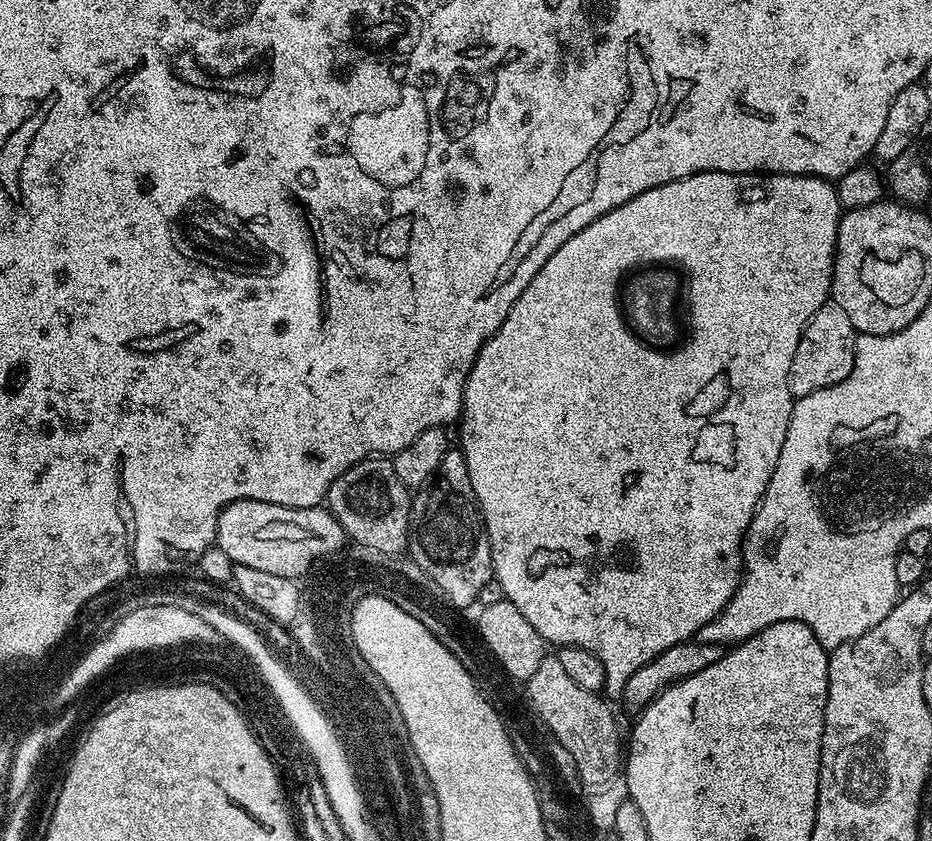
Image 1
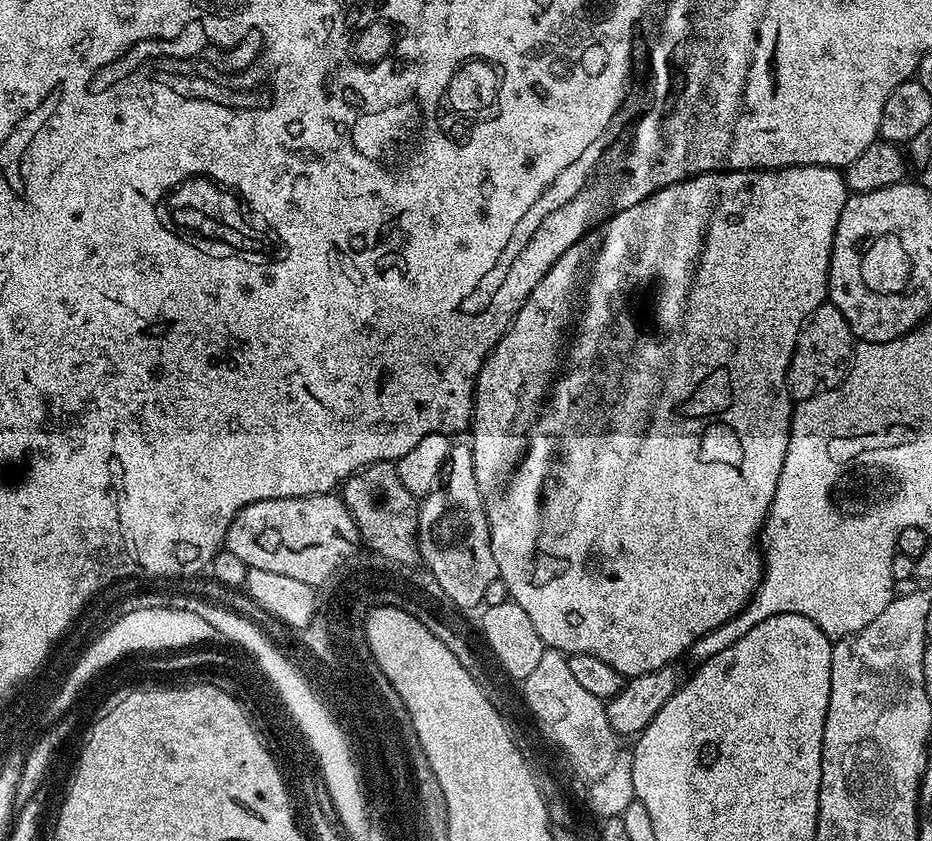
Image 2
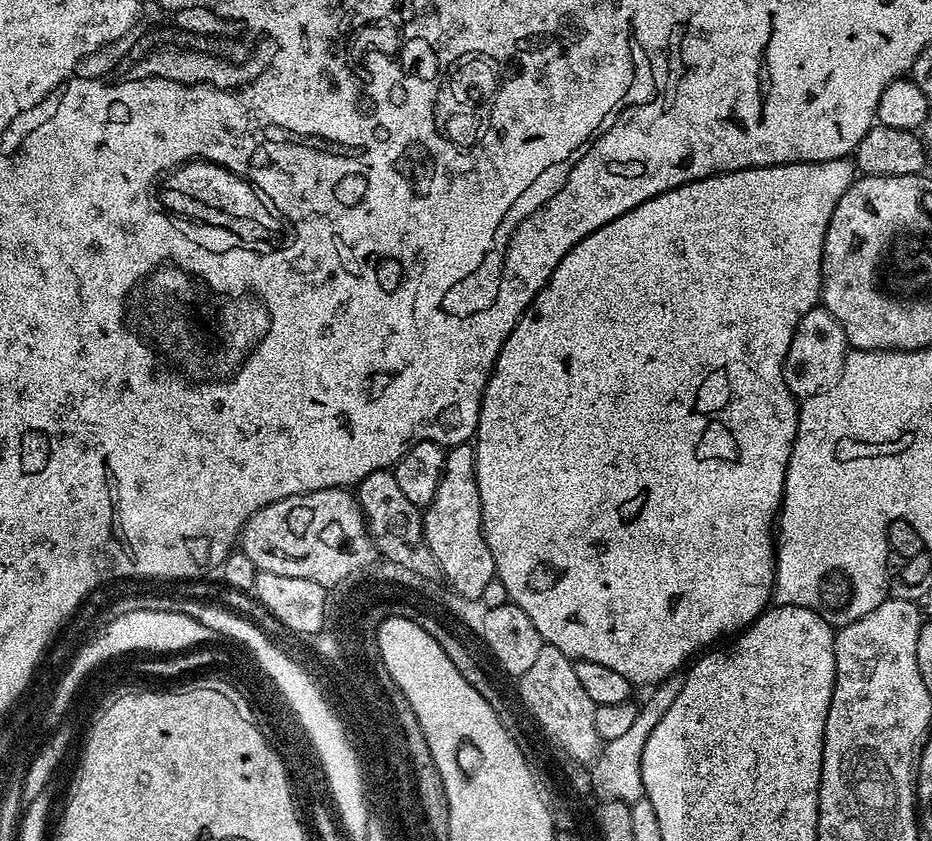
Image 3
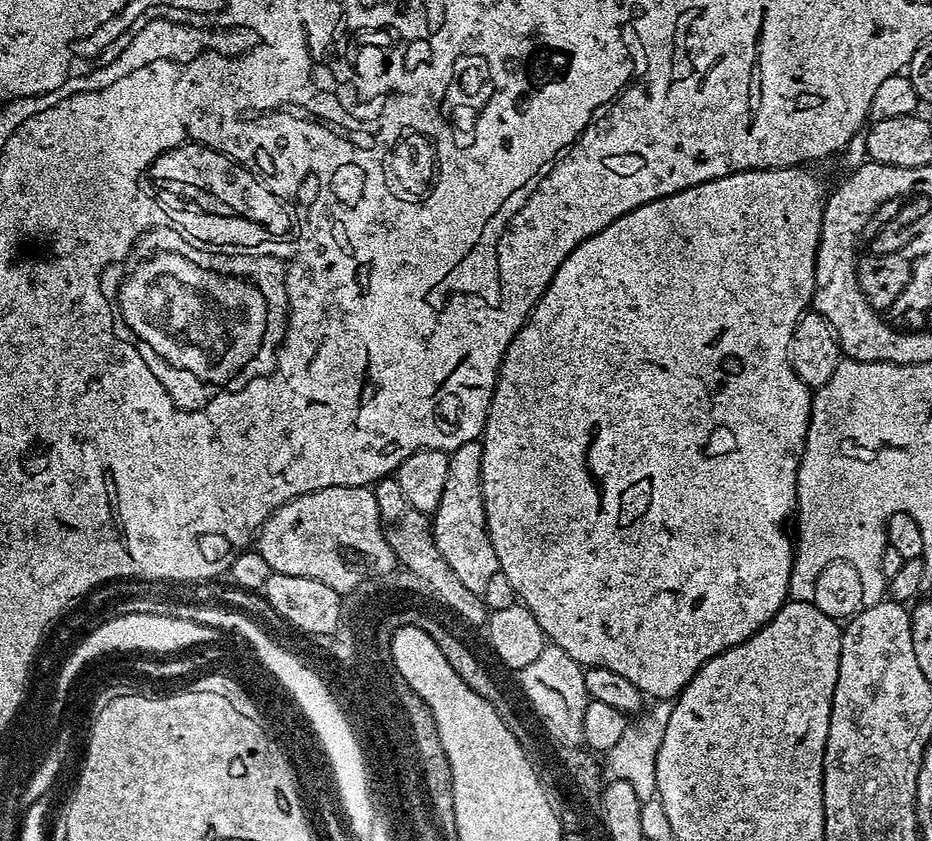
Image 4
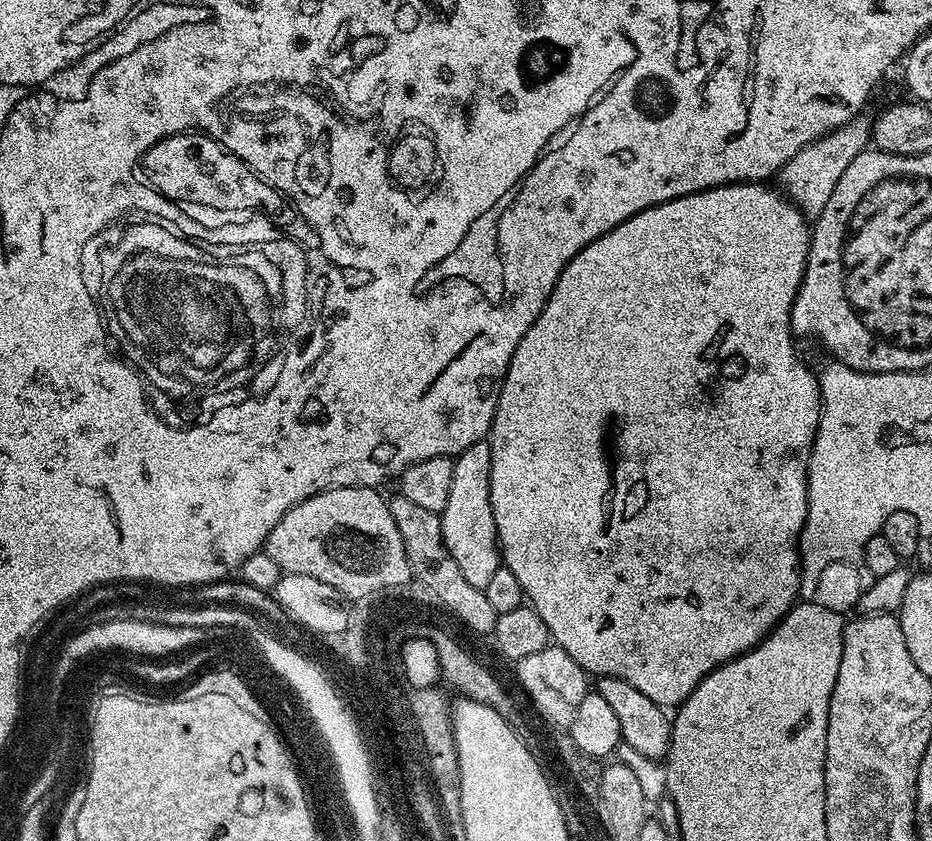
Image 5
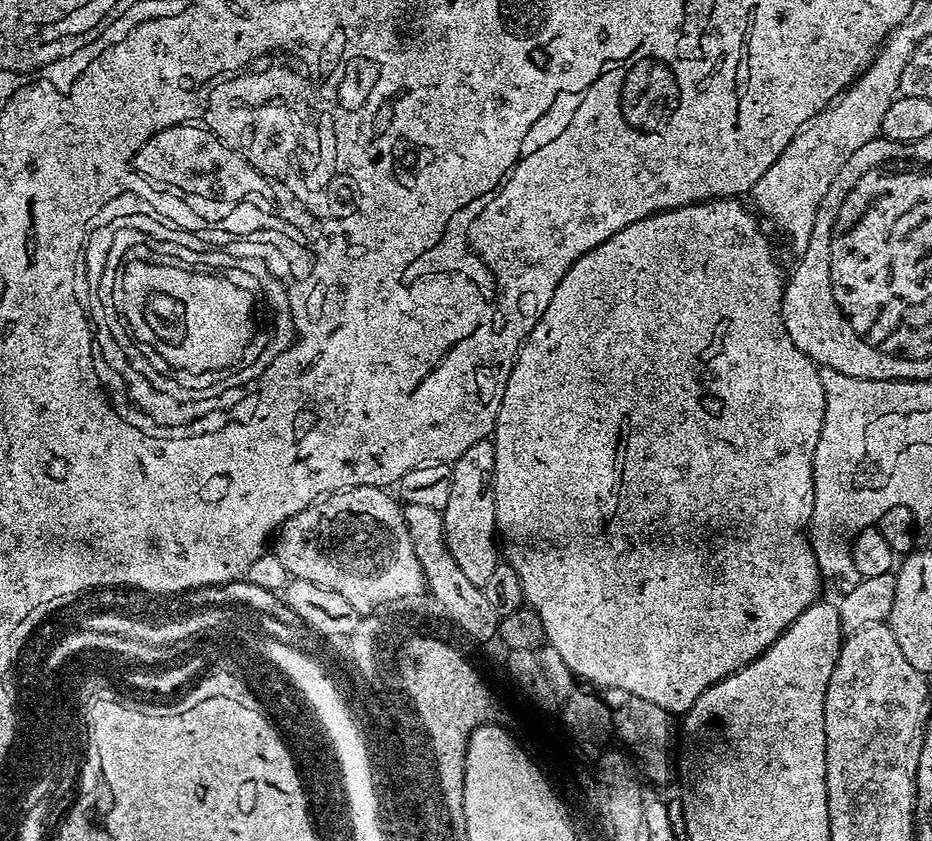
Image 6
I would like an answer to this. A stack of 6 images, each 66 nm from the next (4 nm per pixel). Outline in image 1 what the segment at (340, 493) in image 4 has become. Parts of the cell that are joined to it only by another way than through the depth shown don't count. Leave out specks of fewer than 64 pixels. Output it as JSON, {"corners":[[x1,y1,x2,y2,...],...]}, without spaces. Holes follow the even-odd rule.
{"corners":[[239,500,228,504,221,510,216,527,216,543,228,555,233,565,250,566,253,570,262,570,266,574,275,574,278,578,290,578,299,581,319,560,332,556,346,543,344,530,338,518,327,507,291,508,278,506,274,502,257,500]]}

